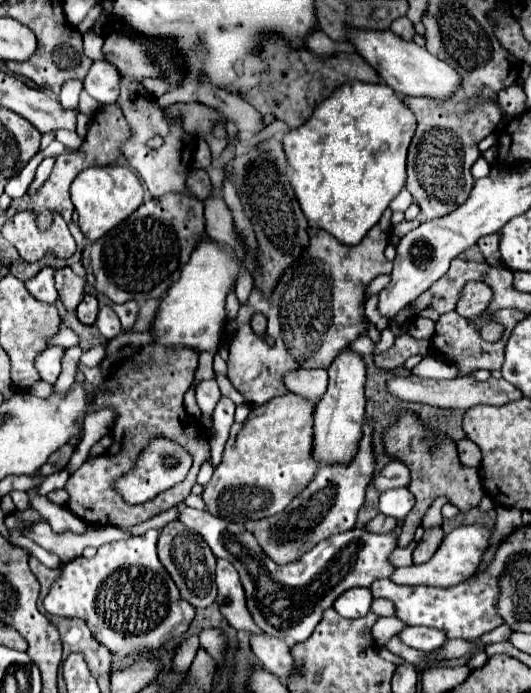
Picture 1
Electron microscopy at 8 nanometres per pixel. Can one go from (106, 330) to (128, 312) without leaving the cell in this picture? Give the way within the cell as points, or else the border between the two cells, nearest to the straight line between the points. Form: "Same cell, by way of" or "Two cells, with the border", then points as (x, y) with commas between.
Two cells, with the border (112, 308), (116, 311), (116, 314), (120, 319), (122, 330)

